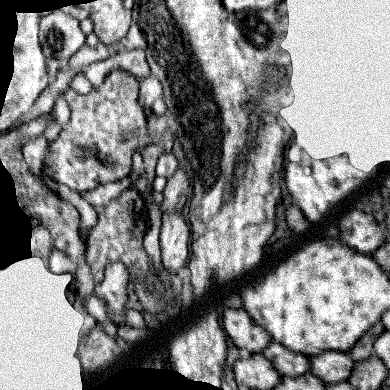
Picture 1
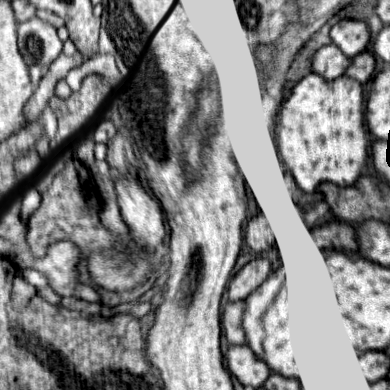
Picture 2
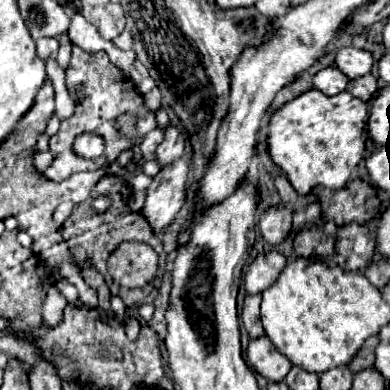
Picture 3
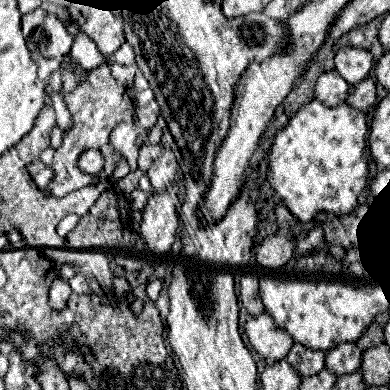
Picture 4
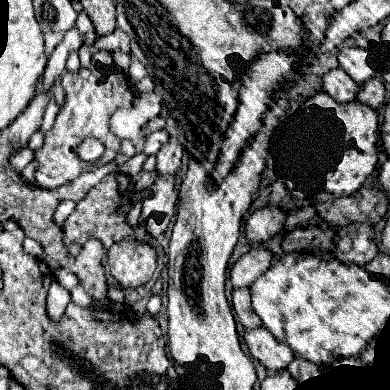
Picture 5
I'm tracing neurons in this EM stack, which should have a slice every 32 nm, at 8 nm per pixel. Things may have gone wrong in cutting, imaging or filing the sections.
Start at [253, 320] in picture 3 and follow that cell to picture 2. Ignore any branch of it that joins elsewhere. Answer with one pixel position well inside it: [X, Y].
[232, 322]

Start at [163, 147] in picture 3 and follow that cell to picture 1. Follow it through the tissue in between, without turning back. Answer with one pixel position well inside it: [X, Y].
[176, 192]

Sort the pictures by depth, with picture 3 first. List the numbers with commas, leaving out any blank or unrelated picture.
3, 4, 5, 2, 1

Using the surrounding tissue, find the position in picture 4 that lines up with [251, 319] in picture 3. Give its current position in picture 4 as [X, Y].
[248, 295]

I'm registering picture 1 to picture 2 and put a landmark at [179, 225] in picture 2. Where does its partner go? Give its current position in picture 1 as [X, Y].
[199, 247]

